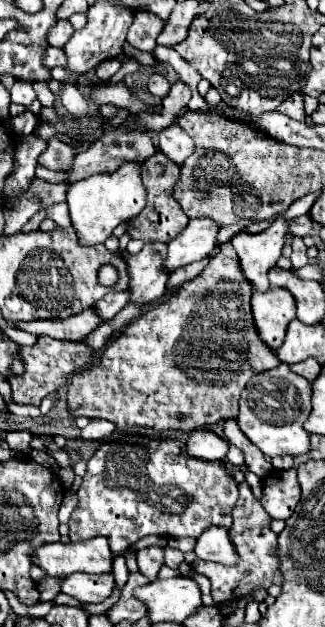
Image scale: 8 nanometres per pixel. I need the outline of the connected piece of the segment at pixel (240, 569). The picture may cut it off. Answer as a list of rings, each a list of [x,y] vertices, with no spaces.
[[[242,481],[238,485],[238,501],[232,509],[232,527],[230,527],[230,539],[232,545],[240,557],[240,561],[236,565],[226,566],[220,563],[205,561],[202,559],[194,559],[190,563],[190,569],[194,573],[206,575],[212,581],[212,599],[214,605],[220,603],[228,603],[228,601],[236,601],[244,595],[248,595],[254,587],[272,587],[272,585],[280,585],[282,577],[280,577],[280,567],[278,567],[278,557],[276,557],[276,545],[278,545],[278,535],[270,531],[270,517],[264,511],[264,507],[260,505],[260,501],[254,497],[250,485],[246,481]]]

